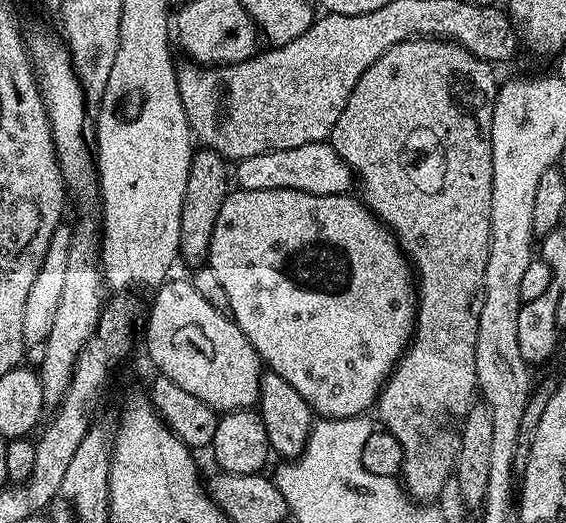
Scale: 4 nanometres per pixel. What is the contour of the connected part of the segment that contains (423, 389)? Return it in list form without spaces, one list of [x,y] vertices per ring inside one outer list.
[[[422,36],[408,38],[396,42],[363,76],[359,76],[359,84],[351,92],[339,120],[335,120],[335,128],[330,132],[328,141],[335,152],[353,171],[356,181],[361,186],[360,201],[364,202],[386,226],[393,232],[402,250],[405,251],[412,269],[415,271],[415,289],[417,291],[417,325],[413,328],[413,337],[397,366],[393,369],[381,394],[377,397],[375,411],[381,417],[380,425],[399,440],[403,448],[404,464],[401,466],[403,485],[410,498],[421,504],[429,504],[442,497],[441,489],[445,481],[452,479],[457,464],[457,453],[461,443],[461,426],[465,423],[467,412],[475,405],[478,393],[477,373],[475,372],[475,340],[479,336],[479,312],[483,312],[483,296],[485,295],[485,273],[489,259],[489,241],[491,240],[491,184],[493,183],[493,165],[491,164],[491,120],[493,105],[497,99],[499,78],[493,75],[494,67],[481,58],[476,58],[466,46],[459,46],[452,40]]]

